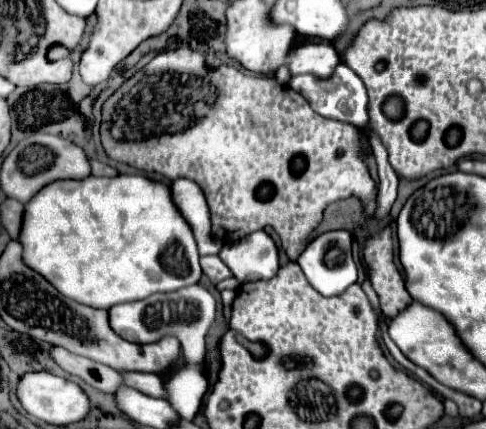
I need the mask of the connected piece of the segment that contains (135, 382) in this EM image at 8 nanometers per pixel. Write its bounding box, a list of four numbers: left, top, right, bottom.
[122,373,166,399]

